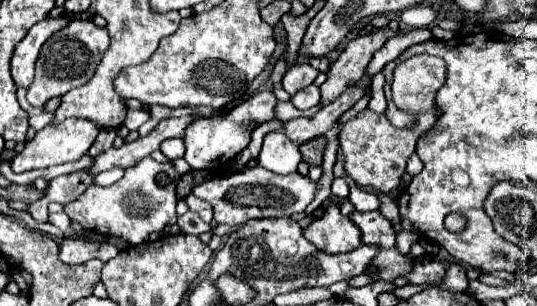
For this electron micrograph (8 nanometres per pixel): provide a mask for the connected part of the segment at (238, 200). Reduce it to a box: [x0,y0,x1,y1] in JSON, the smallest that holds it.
[191,166,315,226]

